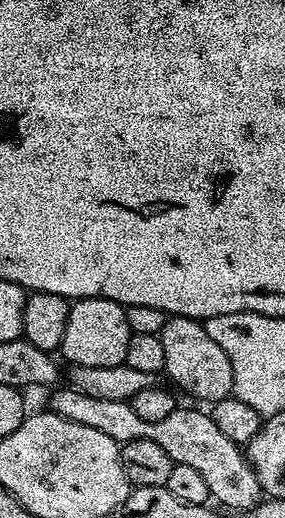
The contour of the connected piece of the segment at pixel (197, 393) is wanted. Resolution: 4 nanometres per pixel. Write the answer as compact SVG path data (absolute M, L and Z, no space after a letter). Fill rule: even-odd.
M183 315L167 318L161 333L164 345L165 378L175 383L173 386L179 392L191 395L202 405L212 405L221 399L231 398L234 394L232 381L232 361L228 361L228 353L208 337L205 326L199 320L189 319Z

